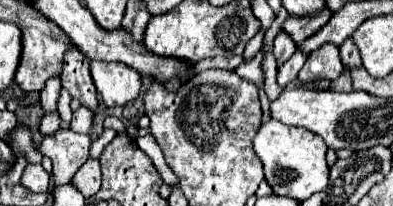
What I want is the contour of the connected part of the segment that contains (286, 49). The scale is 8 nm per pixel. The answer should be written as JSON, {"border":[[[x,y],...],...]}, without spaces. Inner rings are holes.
{"border":[[[280,31],[276,35],[276,39],[274,39],[274,49],[272,49],[272,53],[274,53],[276,61],[278,61],[278,67],[284,61],[288,61],[294,51],[296,51],[296,43],[290,39],[290,35],[286,35],[286,31]]]}

